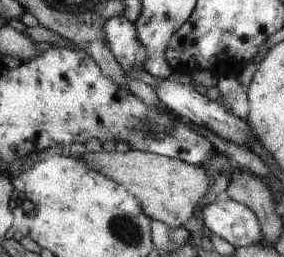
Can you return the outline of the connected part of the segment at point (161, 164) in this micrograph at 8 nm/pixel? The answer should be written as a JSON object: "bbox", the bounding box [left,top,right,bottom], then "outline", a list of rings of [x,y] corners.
{"bbox":[79,149,215,228],"outline":[[[130,149],[126,153],[87,151],[79,159],[85,160],[99,170],[99,173],[110,177],[119,185],[125,186],[128,193],[142,205],[142,210],[147,217],[157,219],[170,228],[180,228],[191,217],[198,215],[200,209],[197,206],[207,195],[209,187],[215,180],[215,177],[206,173],[203,166],[139,150]]]}

